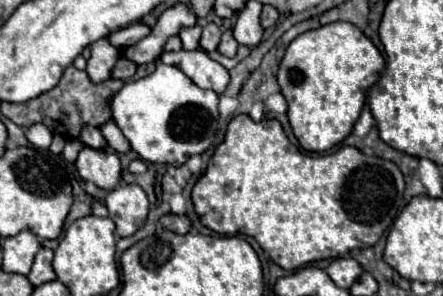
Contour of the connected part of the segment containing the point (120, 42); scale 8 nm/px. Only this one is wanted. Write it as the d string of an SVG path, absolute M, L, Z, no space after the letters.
M131 24L131 26L127 26L127 28L121 28L121 30L113 32L113 34L109 36L109 42L111 42L115 48L123 50L123 48L127 48L127 46L137 44L137 42L143 40L145 36L149 36L149 32L151 32L151 28L145 26L145 24Z

